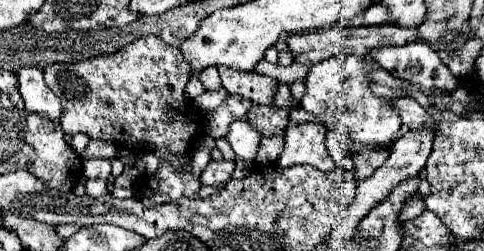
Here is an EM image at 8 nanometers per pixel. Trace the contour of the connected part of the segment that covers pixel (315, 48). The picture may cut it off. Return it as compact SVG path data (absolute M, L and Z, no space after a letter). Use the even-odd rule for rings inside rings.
M332 25L332 27L324 27L320 31L308 31L308 33L300 33L300 35L290 35L286 39L286 43L288 43L288 51L290 51L290 55L292 55L292 59L296 63L314 65L318 61L330 59L332 55L360 55L360 57L366 57L378 47L388 47L388 45L402 47L406 43L422 43L422 39L418 37L416 29L408 29L408 27L394 27L394 25L380 25L380 27Z

